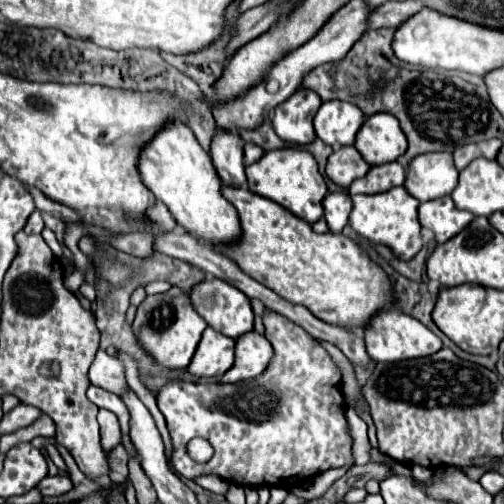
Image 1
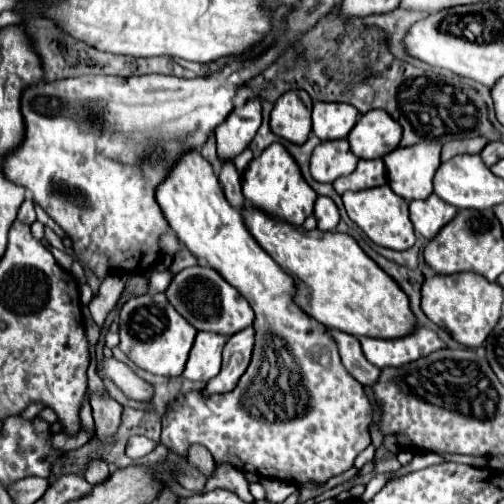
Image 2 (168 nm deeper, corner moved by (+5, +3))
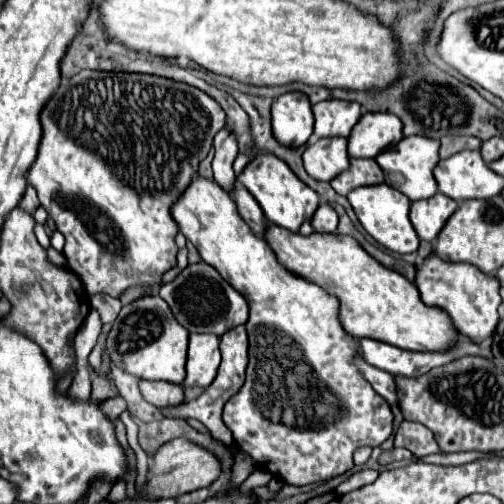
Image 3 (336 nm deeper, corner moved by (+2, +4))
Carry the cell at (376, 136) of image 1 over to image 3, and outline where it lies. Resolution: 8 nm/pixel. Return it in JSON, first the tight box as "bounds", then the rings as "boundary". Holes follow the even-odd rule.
{"bounds":[348,112,402,158],"boundary":[[[366,112],[352,128],[348,154],[352,158],[376,158],[402,138],[402,124],[386,112]]]}

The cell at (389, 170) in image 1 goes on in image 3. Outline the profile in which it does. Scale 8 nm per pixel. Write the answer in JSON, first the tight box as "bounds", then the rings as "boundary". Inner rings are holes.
{"bounds":[330,160,384,196],"boundary":[[[350,160],[350,168],[342,174],[338,174],[330,186],[346,196],[350,190],[358,188],[358,186],[370,186],[370,184],[380,184],[384,182],[384,172],[382,168],[376,164],[376,160]]]}

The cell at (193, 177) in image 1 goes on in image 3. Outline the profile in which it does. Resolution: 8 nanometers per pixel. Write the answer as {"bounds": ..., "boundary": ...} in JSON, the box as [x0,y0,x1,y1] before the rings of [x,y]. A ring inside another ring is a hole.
{"bounds":[170,176,392,486],"boundary":[[[194,176],[192,182],[188,184],[188,188],[184,190],[184,194],[172,204],[170,208],[172,212],[172,218],[176,220],[180,232],[196,246],[196,250],[200,252],[202,260],[210,266],[214,266],[220,276],[230,282],[236,290],[240,290],[240,294],[248,300],[250,304],[250,318],[246,322],[246,330],[248,330],[248,338],[250,338],[250,364],[248,364],[248,370],[246,370],[246,382],[244,386],[240,388],[238,394],[234,394],[226,404],[224,404],[224,412],[222,412],[222,420],[224,424],[230,428],[232,436],[234,436],[234,442],[240,446],[242,452],[246,452],[256,464],[268,464],[268,466],[260,466],[262,470],[270,472],[272,476],[280,478],[284,484],[292,484],[292,486],[306,486],[306,484],[314,484],[314,482],[324,482],[324,480],[330,480],[334,476],[340,476],[348,470],[354,468],[354,462],[352,462],[352,454],[362,448],[362,446],[380,446],[390,434],[392,434],[392,410],[388,406],[388,402],[378,396],[374,392],[374,388],[362,378],[360,372],[356,372],[358,368],[354,368],[350,364],[350,358],[354,356],[356,352],[356,340],[352,336],[348,336],[344,332],[344,328],[340,326],[340,320],[338,320],[338,300],[334,296],[330,296],[328,292],[324,292],[324,288],[312,284],[312,282],[306,282],[304,278],[298,278],[296,274],[288,272],[284,266],[280,266],[280,262],[276,260],[272,248],[266,244],[264,238],[258,238],[250,228],[248,224],[244,224],[244,220],[240,218],[238,214],[238,208],[232,200],[232,196],[222,190],[214,180],[208,180],[204,176]]]}

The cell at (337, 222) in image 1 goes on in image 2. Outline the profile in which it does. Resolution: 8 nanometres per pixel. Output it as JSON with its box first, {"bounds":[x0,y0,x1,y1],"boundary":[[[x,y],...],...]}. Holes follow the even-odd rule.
{"bounds":[315,197,339,231],"boundary":[[[319,197],[315,201],[315,219],[317,219],[317,229],[333,231],[339,223],[337,205],[329,197]]]}

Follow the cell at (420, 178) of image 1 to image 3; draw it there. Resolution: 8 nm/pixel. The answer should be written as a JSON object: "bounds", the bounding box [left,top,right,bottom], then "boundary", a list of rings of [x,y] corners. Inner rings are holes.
{"bounds":[376,136,440,202],"boundary":[[[408,136],[408,138],[402,138],[394,148],[382,152],[380,156],[376,156],[376,162],[380,164],[380,168],[394,176],[394,174],[400,174],[404,184],[390,184],[394,188],[398,188],[400,192],[404,192],[412,202],[414,200],[422,200],[422,198],[430,198],[438,192],[438,186],[436,186],[436,180],[434,180],[434,166],[438,164],[438,148],[440,148],[440,142],[438,140],[432,140],[432,138],[426,138],[426,136]]]}

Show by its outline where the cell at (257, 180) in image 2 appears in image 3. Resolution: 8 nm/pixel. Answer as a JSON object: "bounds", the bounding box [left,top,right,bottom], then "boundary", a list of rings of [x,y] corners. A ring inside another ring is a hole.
{"bounds":[238,152,320,232],"boundary":[[[262,152],[262,154],[256,154],[254,160],[244,168],[244,172],[238,176],[238,180],[248,188],[248,192],[256,198],[256,202],[260,204],[264,216],[268,222],[276,224],[276,226],[282,226],[290,232],[298,232],[302,222],[308,220],[314,210],[318,208],[320,204],[320,198],[318,194],[308,188],[290,168],[284,160],[280,160],[276,154],[272,152]]]}

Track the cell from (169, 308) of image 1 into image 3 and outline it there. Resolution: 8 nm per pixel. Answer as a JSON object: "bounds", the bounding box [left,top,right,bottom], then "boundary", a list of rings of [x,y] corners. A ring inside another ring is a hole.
{"bounds":[106,296,190,384],"boundary":[[[142,296],[122,306],[106,340],[106,352],[116,366],[144,380],[166,380],[182,384],[186,378],[186,352],[190,332],[172,316],[172,310],[160,296]]]}

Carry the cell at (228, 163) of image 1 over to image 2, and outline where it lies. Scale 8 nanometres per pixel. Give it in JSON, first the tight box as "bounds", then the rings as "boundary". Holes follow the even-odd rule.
{"bounds":[219,161,247,211],"boundary":[[[231,161],[223,163],[223,167],[219,171],[219,183],[223,187],[223,193],[225,193],[227,201],[237,211],[241,211],[241,209],[247,207],[247,201],[245,201],[245,197],[241,193],[241,177],[239,177],[239,173],[237,173],[237,169],[235,169],[235,165]]]}

